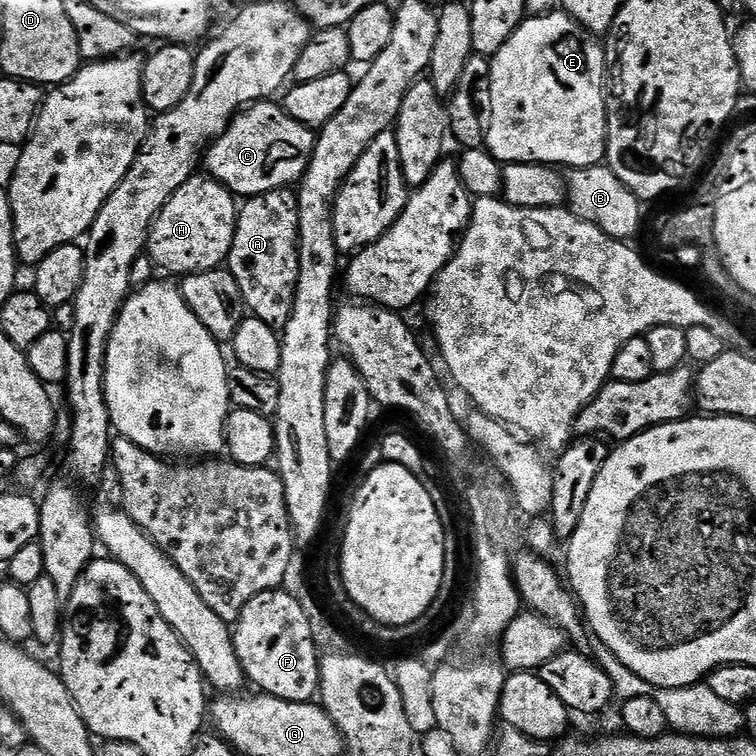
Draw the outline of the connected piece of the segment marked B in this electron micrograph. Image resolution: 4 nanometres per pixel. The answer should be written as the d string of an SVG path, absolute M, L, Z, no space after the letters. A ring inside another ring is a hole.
M603 163L595 164L589 168L571 169L566 176L566 200L571 211L575 212L578 219L598 226L598 230L602 230L610 238L628 242L633 239L631 236L636 236L640 232L640 208L642 208L642 202L620 181L618 174L614 174L612 169Z

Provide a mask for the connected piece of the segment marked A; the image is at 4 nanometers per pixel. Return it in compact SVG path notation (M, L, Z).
M292 188L249 196L239 205L226 271L238 282L245 309L266 326L283 330L290 322L300 273L299 253L300 198Z

